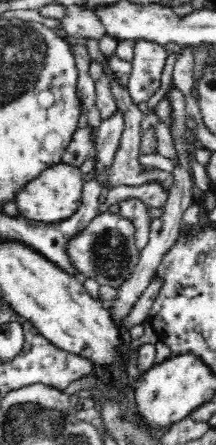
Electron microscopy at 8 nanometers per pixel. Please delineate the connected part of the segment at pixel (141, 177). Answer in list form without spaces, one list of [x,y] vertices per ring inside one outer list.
[[[81,37],[81,39],[75,41],[79,45],[85,45],[87,51],[89,51],[89,57],[93,62],[96,62],[103,68],[105,76],[107,76],[111,93],[116,101],[116,107],[123,110],[123,115],[125,118],[124,131],[120,140],[120,145],[117,151],[115,152],[112,164],[109,169],[107,169],[106,179],[109,181],[110,186],[116,185],[135,185],[140,186],[145,183],[156,183],[158,187],[169,191],[173,187],[174,175],[171,172],[162,171],[161,169],[151,169],[147,171],[144,165],[139,163],[139,154],[141,152],[141,137],[143,135],[143,130],[140,126],[143,113],[139,110],[135,103],[131,103],[131,98],[129,92],[127,91],[126,85],[122,83],[117,77],[116,74],[112,71],[111,65],[109,65],[109,59],[105,57],[105,53],[101,51],[99,47],[99,41],[97,39],[92,39],[91,37]]]

